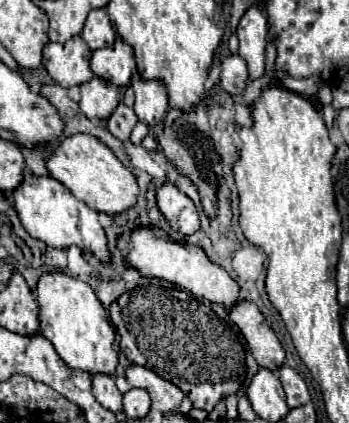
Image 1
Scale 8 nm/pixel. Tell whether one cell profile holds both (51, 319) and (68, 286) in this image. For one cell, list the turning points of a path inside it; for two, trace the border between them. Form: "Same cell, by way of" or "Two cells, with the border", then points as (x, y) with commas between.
Same cell, by way of (58, 321), (67, 295)

